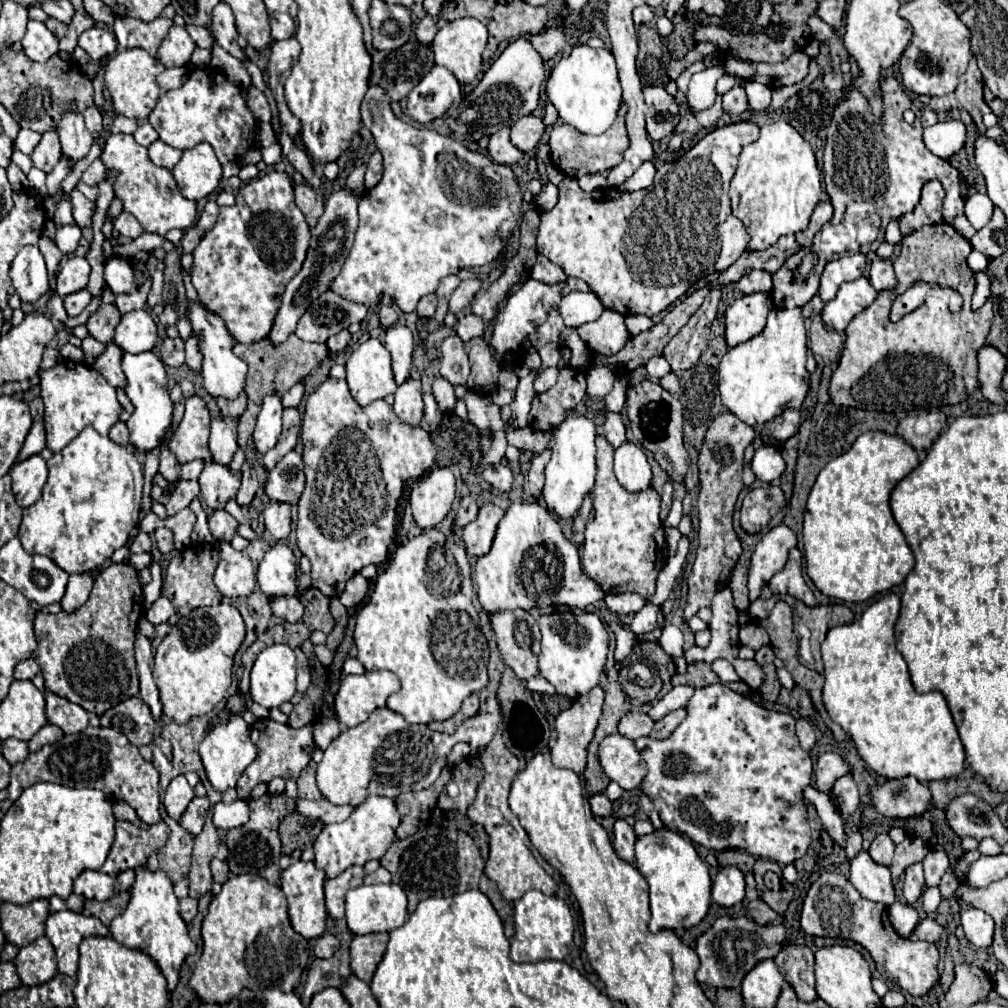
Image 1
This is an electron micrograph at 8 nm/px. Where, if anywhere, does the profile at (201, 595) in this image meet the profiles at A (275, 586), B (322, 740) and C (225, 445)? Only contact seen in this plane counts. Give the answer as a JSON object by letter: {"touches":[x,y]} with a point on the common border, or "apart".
{"A":"apart","B":"apart","C":"apart"}

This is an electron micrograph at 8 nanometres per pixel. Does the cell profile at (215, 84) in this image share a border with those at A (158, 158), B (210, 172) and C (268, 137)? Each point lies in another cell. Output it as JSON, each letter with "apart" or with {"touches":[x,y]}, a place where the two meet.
{"A":{"touches":[170,144]},"B":{"touches":[210,145]},"C":{"touches":[256,133]}}

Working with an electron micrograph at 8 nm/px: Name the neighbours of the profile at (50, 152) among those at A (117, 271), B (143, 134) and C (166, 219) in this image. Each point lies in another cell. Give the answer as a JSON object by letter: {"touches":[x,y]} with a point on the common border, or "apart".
{"A":"apart","B":"apart","C":"apart"}

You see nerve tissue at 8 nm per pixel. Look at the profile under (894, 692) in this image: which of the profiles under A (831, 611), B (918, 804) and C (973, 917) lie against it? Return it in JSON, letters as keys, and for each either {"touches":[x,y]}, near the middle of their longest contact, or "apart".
{"A":{"touches":[824,639]},"B":{"touches":[907,775]},"C":"apart"}

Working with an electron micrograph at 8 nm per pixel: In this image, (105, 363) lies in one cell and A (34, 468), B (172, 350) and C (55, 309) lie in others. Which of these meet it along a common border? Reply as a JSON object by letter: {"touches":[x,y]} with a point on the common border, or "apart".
{"A":"apart","B":"apart","C":"apart"}

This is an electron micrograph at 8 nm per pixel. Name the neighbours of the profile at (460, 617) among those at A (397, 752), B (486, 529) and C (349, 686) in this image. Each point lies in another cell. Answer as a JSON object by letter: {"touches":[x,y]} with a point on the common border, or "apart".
{"A":{"touches":[404,718]},"B":{"touches":[464,548]},"C":{"touches":[395,674]}}

